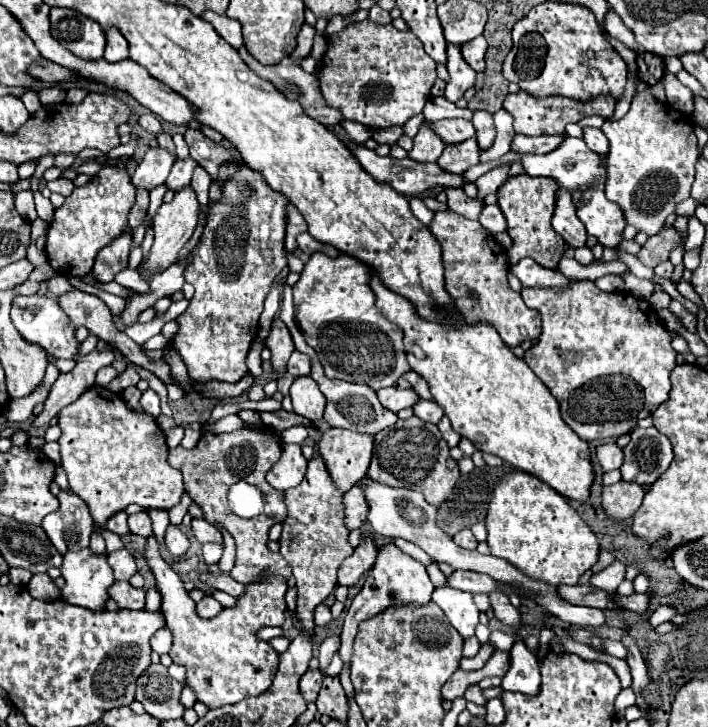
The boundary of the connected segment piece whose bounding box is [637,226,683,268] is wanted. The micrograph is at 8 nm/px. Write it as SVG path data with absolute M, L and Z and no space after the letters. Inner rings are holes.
M669 226L669 228L665 228L665 230L661 230L659 234L651 236L651 238L643 244L643 248L641 248L641 252L637 254L637 258L639 258L645 266L655 268L659 262L669 260L669 252L671 252L679 242L683 242L681 236L677 234L677 230L675 230L673 226Z

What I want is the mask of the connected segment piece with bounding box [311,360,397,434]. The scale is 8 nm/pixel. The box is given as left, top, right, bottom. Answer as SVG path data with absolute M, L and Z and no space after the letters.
M319 360L313 362L311 368L311 378L319 384L319 390L325 394L327 398L327 408L325 408L325 422L329 422L331 426L337 428L349 428L355 432L363 432L363 434L377 434L387 426L393 426L397 422L397 414L385 410L381 406L381 402L377 400L377 394L363 386L363 384L347 384L343 380L329 380L323 374L323 368L319 364Z

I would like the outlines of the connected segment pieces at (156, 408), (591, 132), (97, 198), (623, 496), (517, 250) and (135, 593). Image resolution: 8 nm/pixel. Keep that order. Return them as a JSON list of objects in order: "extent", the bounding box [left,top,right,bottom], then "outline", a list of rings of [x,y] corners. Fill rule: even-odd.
[{"extent":[141,388,161,416],"outline":[[[149,388],[147,392],[143,392],[141,396],[141,406],[145,408],[145,412],[149,412],[151,416],[159,416],[161,414],[161,406],[159,406],[159,396]]]},{"extent":[583,128,609,154],"outline":[[[585,128],[583,140],[597,154],[607,154],[609,152],[609,148],[607,148],[607,136],[599,128]]]},{"extent":[47,150,135,276],"outline":[[[83,150],[77,155],[83,161],[97,160],[101,170],[85,184],[65,198],[65,204],[55,210],[53,224],[47,232],[47,260],[61,276],[85,276],[91,272],[97,252],[127,230],[127,214],[135,204],[135,186],[123,164],[111,166],[109,158],[99,150]]]},{"extent":[603,482,645,520],"outline":[[[617,482],[603,488],[603,508],[611,518],[623,520],[637,512],[645,490],[635,482]]]},{"extent":[499,174,565,270],"outline":[[[519,174],[509,178],[501,188],[499,188],[499,208],[505,214],[507,220],[507,232],[513,240],[513,246],[507,250],[507,262],[513,266],[521,258],[529,256],[537,264],[557,270],[557,264],[565,252],[565,242],[555,234],[551,226],[551,216],[555,210],[555,192],[557,184],[551,182],[551,178],[531,178],[527,174]]]},{"extent":[111,582,145,610],"outline":[[[115,582],[111,586],[111,598],[127,610],[143,610],[145,608],[145,590],[133,588],[129,582]]]}]

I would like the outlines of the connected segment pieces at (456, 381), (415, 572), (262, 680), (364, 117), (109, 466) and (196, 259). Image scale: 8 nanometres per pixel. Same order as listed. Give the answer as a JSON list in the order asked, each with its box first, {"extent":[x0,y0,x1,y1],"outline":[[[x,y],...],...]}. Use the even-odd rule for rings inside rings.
[{"extent":[371,274,595,504],"outline":[[[375,274],[371,288],[381,314],[403,328],[407,360],[429,382],[435,402],[445,410],[455,432],[471,440],[477,450],[491,452],[537,476],[561,496],[581,504],[589,500],[595,480],[589,444],[565,424],[547,386],[503,344],[495,328],[467,326],[461,316],[453,318],[451,326],[427,322],[415,314],[411,302],[383,286]]]},{"extent":[341,544,435,664],"outline":[[[387,544],[383,548],[379,548],[379,556],[375,560],[375,566],[371,568],[363,588],[355,594],[349,610],[347,610],[347,616],[345,616],[345,624],[343,624],[343,630],[341,630],[341,660],[343,664],[351,664],[351,644],[355,640],[355,634],[357,634],[357,626],[361,620],[367,620],[391,606],[409,606],[409,604],[415,604],[415,606],[423,606],[423,604],[429,604],[431,602],[431,594],[433,594],[435,586],[433,582],[429,580],[427,576],[427,570],[421,562],[417,562],[415,558],[411,558],[409,554],[401,552],[395,544]]]},{"extent":[147,538,287,710],"outline":[[[149,538],[147,562],[157,578],[157,588],[163,596],[161,610],[167,618],[167,628],[171,628],[173,632],[173,646],[169,650],[169,656],[173,658],[173,664],[179,664],[187,670],[185,684],[195,692],[195,698],[209,710],[213,710],[227,704],[237,704],[245,696],[263,694],[273,682],[279,666],[279,654],[271,648],[269,642],[259,640],[257,632],[265,626],[283,626],[287,610],[287,580],[283,576],[261,572],[257,580],[245,586],[245,594],[237,598],[237,604],[233,608],[223,608],[211,620],[199,620],[199,616],[195,614],[195,602],[183,588],[181,578],[159,556],[155,538]]]},{"extent":[319,20,437,130],"outline":[[[371,20],[353,22],[345,30],[331,34],[327,38],[327,52],[323,56],[323,70],[319,74],[321,92],[325,102],[333,108],[339,108],[345,120],[361,122],[371,130],[381,130],[397,124],[405,124],[409,118],[423,112],[425,102],[431,98],[431,86],[437,80],[437,64],[433,58],[427,58],[423,44],[415,38],[415,34],[401,32],[393,24],[375,24]]]},{"extent":[59,386,185,530],"outline":[[[93,386],[91,390],[83,392],[79,400],[75,400],[71,406],[65,406],[59,412],[59,426],[63,430],[59,438],[61,466],[67,472],[69,486],[73,486],[73,492],[79,494],[85,502],[91,502],[95,530],[105,528],[107,520],[113,514],[125,510],[129,504],[169,510],[181,502],[181,496],[185,494],[185,486],[183,486],[181,470],[169,466],[167,462],[165,434],[151,416],[129,410],[121,400],[121,396],[109,392],[107,388]]]},{"extent":[171,164,289,384],"outline":[[[245,164],[221,188],[223,196],[209,206],[203,236],[183,272],[185,282],[195,288],[195,296],[177,318],[179,332],[171,344],[187,364],[191,380],[223,380],[235,384],[249,374],[245,358],[251,342],[257,338],[263,300],[275,276],[287,264],[283,242],[289,200]]]}]

